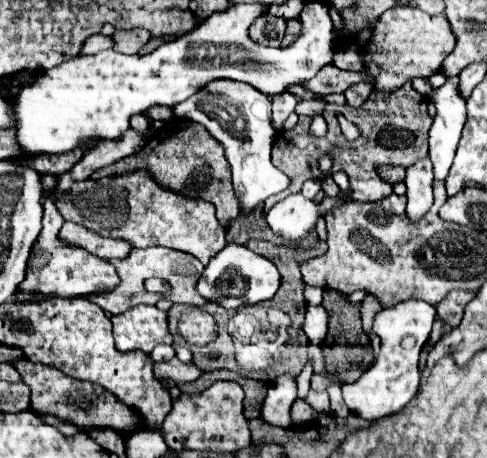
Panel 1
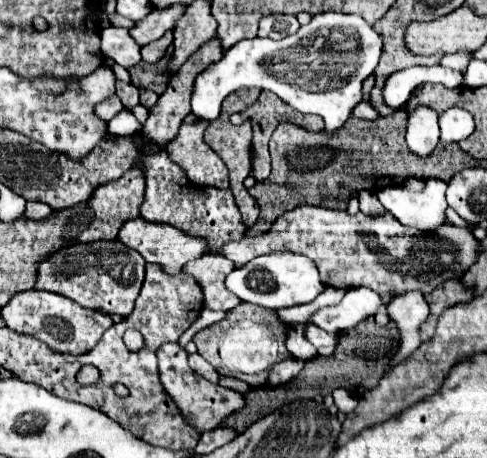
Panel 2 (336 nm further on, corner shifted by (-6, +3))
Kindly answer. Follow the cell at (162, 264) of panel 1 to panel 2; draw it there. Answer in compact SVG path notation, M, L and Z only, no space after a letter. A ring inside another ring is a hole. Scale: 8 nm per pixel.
M208 252L208 254L202 254L200 258L184 264L182 272L196 278L196 282L200 284L202 296L204 296L204 300L202 300L204 308L228 312L240 304L240 298L230 294L224 286L226 274L230 274L234 268L236 268L234 262L230 262L222 254Z

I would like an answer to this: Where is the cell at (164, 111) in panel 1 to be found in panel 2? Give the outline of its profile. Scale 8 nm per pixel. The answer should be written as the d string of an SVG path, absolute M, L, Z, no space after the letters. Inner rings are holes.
M110 96L110 98L106 98L104 102L100 102L98 106L96 106L96 114L102 118L102 120L112 120L118 112L122 112L122 110L126 110L124 108L124 104L120 102L120 98L118 96Z

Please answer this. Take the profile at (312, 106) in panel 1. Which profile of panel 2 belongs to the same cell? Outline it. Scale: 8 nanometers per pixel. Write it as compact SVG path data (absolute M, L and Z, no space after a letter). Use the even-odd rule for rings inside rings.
M450 54L450 56L444 56L438 64L440 66L444 66L444 68L452 68L452 70L458 70L458 72L462 72L464 68L466 68L466 64L470 62L470 54Z

